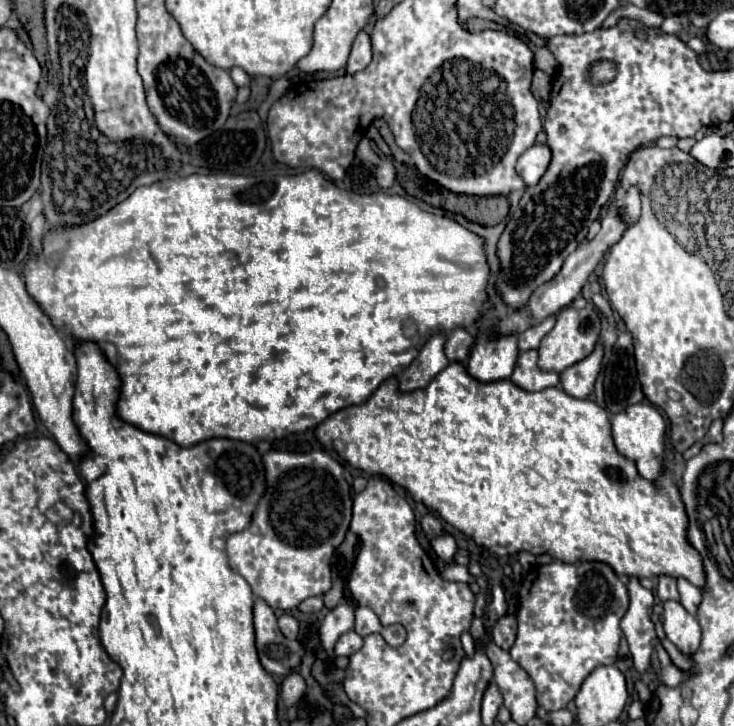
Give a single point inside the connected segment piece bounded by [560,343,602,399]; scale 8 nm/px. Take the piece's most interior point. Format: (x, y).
(578, 380)

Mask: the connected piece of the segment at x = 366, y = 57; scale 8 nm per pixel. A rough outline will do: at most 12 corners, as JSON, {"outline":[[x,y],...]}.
{"outline":[[370,35],[354,39],[346,73],[362,71],[372,59]]}

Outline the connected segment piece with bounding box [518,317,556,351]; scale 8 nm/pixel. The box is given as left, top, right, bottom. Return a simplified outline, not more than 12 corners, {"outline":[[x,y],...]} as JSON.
{"outline":[[554,317],[518,335],[518,349],[538,349],[542,337],[554,327]]}

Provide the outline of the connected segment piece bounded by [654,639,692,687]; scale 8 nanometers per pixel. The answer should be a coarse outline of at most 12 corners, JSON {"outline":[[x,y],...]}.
{"outline":[[654,641],[660,659],[660,679],[666,687],[678,687],[692,677],[672,663],[666,649]]}

